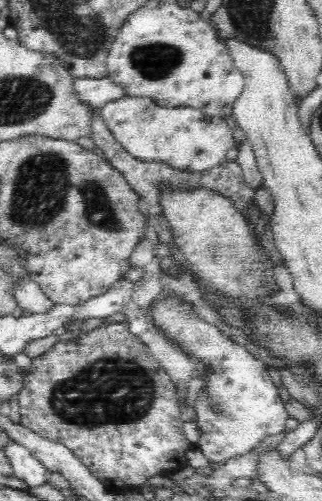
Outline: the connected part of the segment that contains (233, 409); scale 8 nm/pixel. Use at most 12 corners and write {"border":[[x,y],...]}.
{"border":[[189,303],[153,321],[209,365],[198,448],[214,466],[286,430],[265,363]]}

